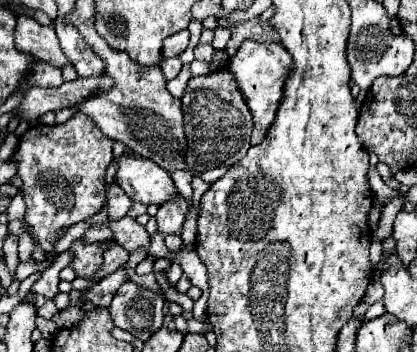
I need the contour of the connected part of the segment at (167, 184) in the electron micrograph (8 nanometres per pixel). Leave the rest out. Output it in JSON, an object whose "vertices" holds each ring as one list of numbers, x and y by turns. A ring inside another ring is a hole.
{"vertices":[[120,156,116,176,128,198,144,206,162,206,178,194,170,174,156,168,150,160,140,160,140,156]]}

